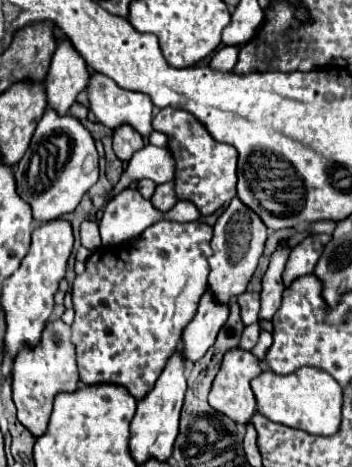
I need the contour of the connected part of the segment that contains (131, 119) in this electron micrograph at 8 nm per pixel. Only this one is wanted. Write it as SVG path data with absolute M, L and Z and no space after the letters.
M94 74L88 82L90 108L98 122L108 128L120 124L134 124L134 128L148 138L152 132L152 100L140 92L124 90L104 74Z

